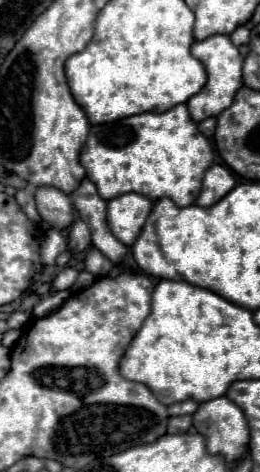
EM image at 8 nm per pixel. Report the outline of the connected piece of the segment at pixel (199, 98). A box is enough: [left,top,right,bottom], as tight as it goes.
[188,35,244,121]

